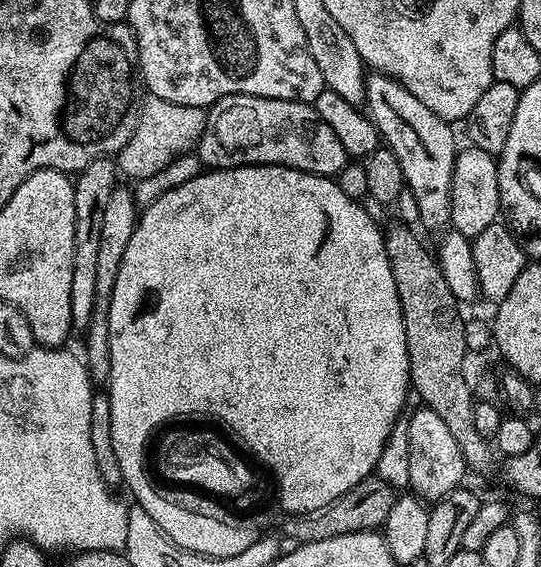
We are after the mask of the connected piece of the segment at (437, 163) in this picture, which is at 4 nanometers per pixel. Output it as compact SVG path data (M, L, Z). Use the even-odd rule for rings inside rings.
M372 72L367 79L366 112L379 130L380 138L388 145L390 156L401 163L403 183L413 191L420 208L422 227L439 229L451 225L451 184L455 166L455 133L450 124L442 121L421 99L409 95L400 81ZM442 225L445 225L442 227Z

